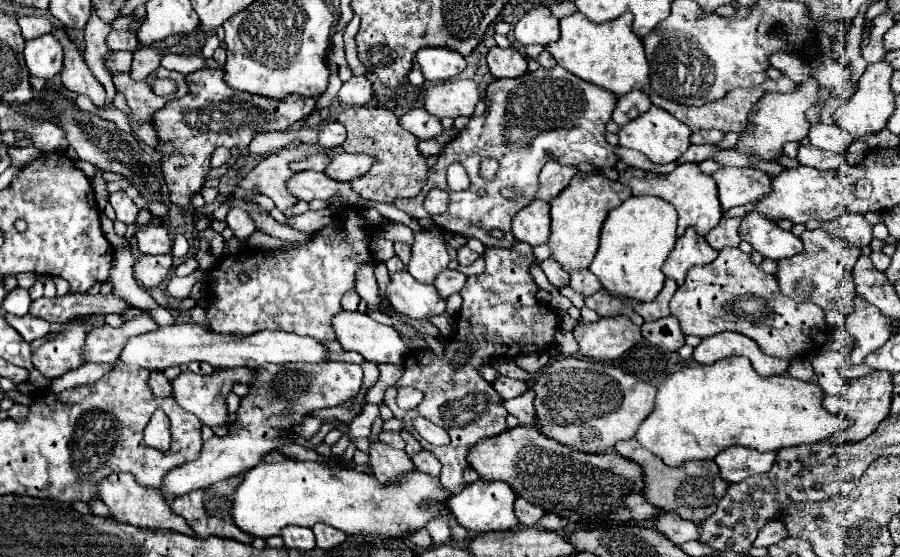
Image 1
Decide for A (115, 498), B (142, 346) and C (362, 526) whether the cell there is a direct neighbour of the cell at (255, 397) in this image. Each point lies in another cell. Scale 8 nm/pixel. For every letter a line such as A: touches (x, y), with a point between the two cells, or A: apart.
A: touches (162, 495)
B: touches (291, 363)
C: touches (249, 467)

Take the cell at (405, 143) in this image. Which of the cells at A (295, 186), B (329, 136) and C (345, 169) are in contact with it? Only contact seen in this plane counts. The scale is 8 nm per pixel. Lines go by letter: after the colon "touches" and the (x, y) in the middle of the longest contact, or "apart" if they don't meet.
A: touches (354, 191)
B: touches (345, 131)
C: touches (360, 154)

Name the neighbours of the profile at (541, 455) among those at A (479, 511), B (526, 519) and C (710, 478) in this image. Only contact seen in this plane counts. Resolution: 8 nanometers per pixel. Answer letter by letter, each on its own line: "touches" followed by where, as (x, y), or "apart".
A: touches (502, 481)
B: touches (532, 503)
C: touches (643, 478)

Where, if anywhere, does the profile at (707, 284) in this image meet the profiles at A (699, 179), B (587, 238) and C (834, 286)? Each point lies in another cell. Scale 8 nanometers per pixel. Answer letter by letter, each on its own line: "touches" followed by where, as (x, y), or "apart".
A: apart
B: apart
C: touches (793, 299)

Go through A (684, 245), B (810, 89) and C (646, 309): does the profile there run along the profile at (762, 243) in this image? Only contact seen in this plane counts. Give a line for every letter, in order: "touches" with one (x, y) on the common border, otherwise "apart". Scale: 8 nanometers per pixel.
A: apart
B: apart
C: apart

